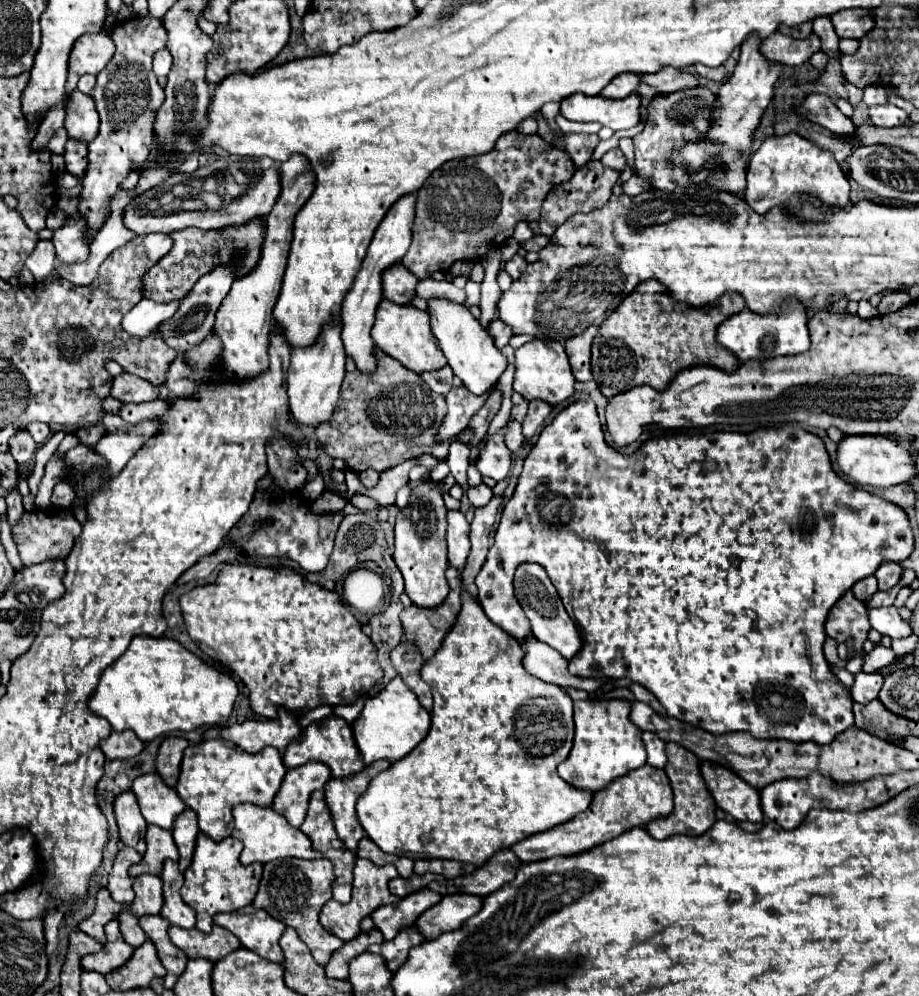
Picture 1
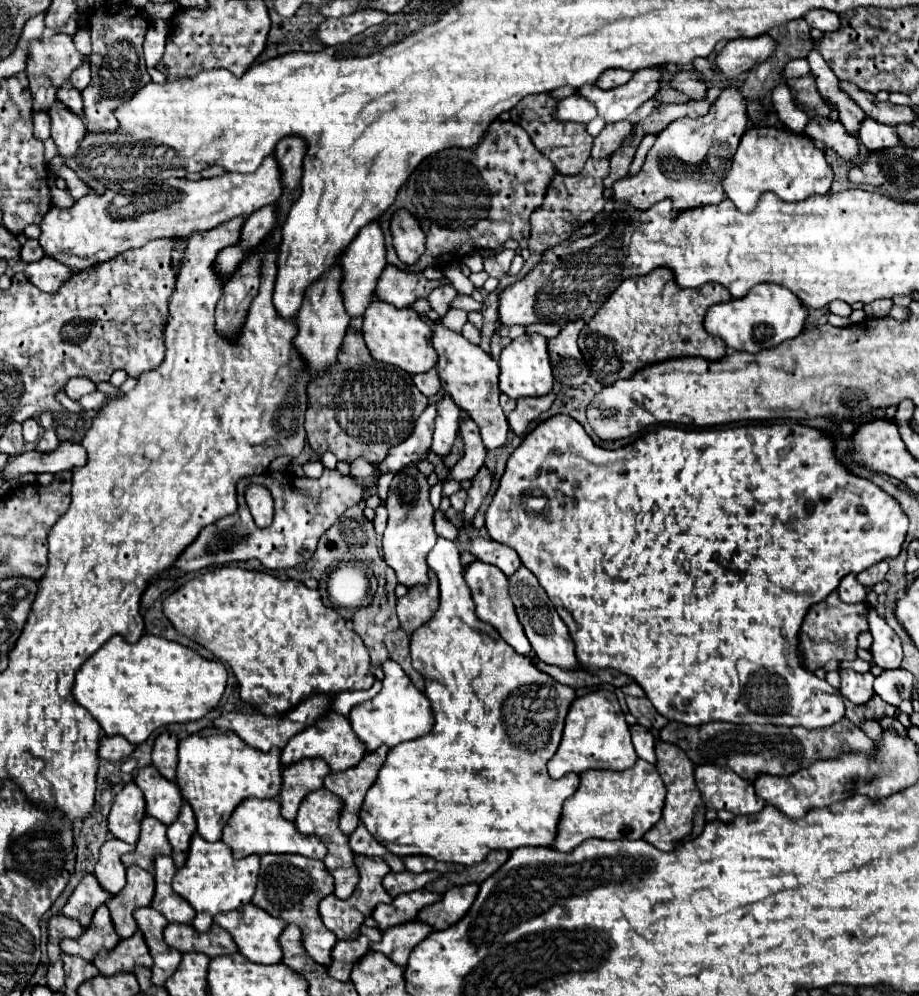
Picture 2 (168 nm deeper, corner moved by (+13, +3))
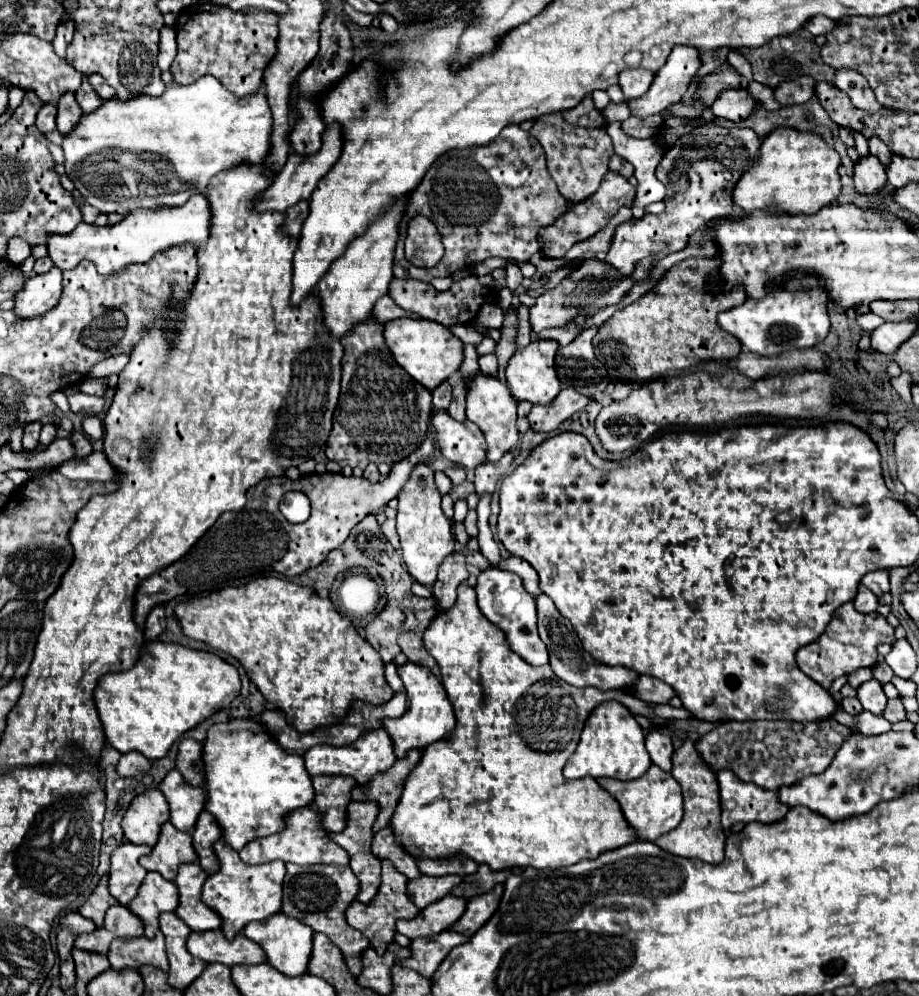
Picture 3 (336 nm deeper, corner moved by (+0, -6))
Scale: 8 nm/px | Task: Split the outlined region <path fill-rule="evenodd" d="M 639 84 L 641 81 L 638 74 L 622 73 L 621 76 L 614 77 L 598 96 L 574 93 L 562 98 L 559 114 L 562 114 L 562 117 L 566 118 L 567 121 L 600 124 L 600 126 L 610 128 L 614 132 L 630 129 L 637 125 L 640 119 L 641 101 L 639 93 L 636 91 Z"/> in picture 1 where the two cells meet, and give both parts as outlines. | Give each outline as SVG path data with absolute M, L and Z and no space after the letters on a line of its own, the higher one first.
M622 73L621 76L616 76L610 84L606 85L605 89L599 93L601 97L610 100L624 99L635 92L641 84L640 78L636 73Z
M637 91L618 100L606 99L600 94L586 96L584 93L574 93L562 98L559 114L567 121L600 124L616 132L637 125L640 103Z

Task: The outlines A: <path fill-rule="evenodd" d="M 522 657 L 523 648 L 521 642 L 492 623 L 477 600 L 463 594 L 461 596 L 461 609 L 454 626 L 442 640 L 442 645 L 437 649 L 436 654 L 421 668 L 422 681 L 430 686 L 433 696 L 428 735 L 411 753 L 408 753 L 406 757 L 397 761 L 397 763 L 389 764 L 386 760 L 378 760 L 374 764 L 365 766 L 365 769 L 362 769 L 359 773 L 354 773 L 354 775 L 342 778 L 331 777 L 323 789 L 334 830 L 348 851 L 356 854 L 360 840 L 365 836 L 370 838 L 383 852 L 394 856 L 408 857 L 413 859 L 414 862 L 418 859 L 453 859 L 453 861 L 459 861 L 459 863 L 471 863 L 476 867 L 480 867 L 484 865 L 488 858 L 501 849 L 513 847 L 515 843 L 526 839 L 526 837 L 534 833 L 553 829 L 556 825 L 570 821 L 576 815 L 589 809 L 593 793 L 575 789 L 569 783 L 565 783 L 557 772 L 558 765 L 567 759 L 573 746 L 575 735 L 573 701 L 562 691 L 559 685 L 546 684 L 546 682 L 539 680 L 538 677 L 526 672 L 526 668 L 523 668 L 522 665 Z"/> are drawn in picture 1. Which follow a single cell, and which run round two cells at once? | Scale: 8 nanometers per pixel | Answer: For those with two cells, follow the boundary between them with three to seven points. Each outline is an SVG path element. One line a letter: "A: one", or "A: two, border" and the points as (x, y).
A: two, border (390, 766), (378, 772), (369, 781), (354, 805), (357, 821), (365, 835)

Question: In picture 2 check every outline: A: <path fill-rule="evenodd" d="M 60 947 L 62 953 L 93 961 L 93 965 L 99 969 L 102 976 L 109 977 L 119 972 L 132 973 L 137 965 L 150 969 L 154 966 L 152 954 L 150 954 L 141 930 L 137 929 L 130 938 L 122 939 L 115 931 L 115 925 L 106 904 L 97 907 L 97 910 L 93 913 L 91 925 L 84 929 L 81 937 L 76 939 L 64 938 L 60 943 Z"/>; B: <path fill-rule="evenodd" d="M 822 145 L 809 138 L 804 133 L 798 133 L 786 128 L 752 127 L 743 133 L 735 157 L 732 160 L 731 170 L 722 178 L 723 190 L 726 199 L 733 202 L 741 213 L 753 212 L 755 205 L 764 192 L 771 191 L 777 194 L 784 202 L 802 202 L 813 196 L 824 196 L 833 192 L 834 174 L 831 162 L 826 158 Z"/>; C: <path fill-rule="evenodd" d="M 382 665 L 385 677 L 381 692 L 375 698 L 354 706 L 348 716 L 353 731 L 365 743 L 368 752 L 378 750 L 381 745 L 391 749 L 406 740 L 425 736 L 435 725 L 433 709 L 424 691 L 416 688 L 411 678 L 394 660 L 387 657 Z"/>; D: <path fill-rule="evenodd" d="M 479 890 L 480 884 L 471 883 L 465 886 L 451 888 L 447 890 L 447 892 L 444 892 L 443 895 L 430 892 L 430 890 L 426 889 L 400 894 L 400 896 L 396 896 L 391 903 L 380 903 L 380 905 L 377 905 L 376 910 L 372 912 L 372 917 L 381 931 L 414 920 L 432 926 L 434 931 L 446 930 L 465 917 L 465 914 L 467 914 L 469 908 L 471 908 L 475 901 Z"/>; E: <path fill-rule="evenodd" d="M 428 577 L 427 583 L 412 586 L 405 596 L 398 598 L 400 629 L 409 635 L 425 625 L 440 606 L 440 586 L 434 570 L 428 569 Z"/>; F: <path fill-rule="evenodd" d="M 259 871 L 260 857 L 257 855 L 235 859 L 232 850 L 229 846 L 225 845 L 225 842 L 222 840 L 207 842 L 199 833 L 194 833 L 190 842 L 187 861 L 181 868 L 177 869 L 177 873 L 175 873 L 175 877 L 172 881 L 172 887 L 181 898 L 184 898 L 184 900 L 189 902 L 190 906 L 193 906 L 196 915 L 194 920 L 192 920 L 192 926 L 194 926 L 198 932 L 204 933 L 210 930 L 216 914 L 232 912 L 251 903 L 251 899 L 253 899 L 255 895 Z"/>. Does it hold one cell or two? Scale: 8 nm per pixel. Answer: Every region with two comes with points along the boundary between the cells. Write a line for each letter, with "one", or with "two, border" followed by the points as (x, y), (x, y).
A: two, border (121, 938), (111, 949), (103, 948), (91, 960)
B: one
C: one
D: two, border (441, 895), (436, 902), (423, 907), (418, 912), (416, 919)
E: one
F: one

